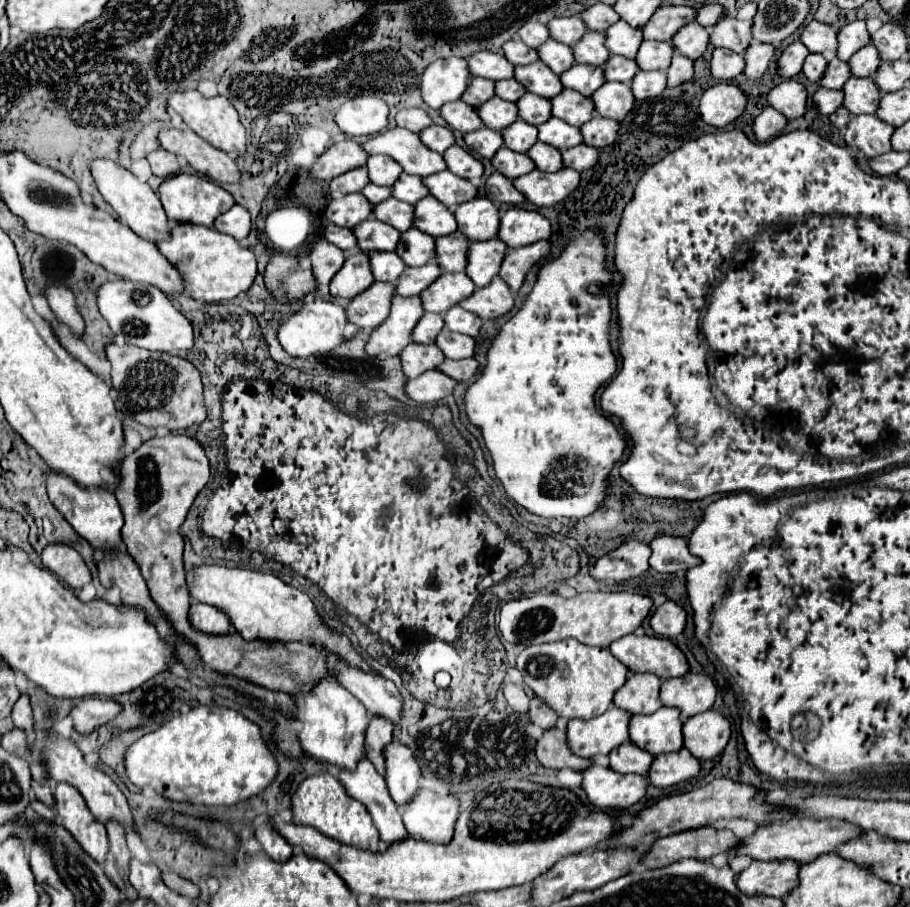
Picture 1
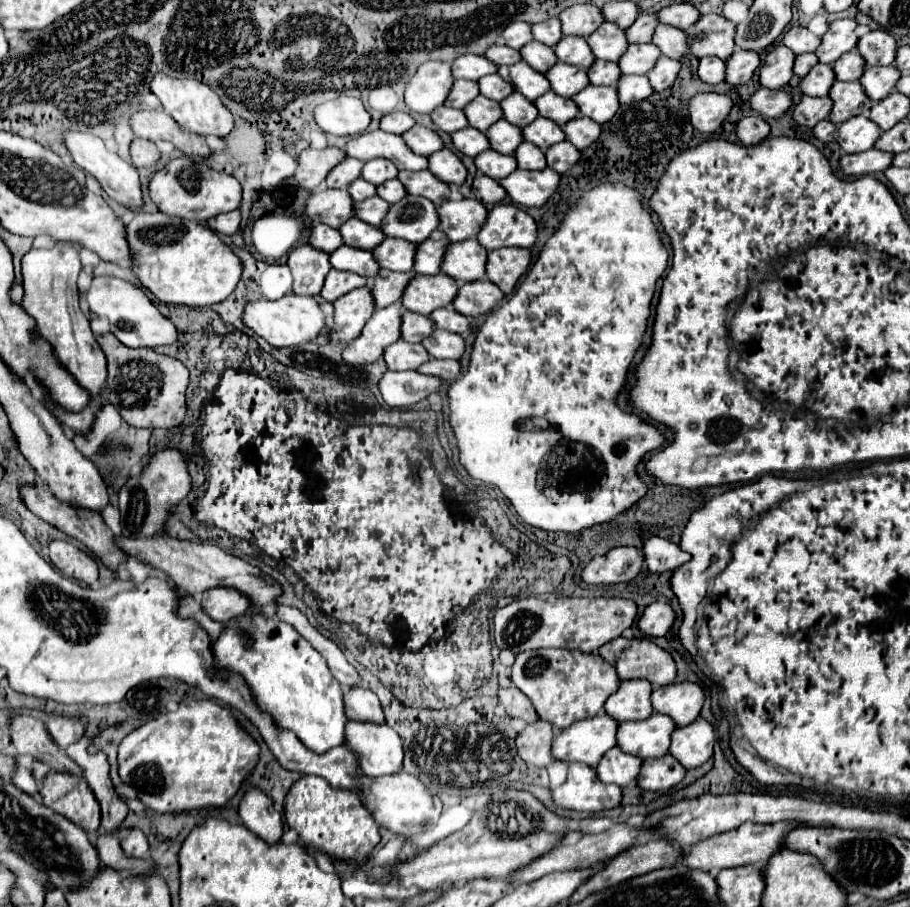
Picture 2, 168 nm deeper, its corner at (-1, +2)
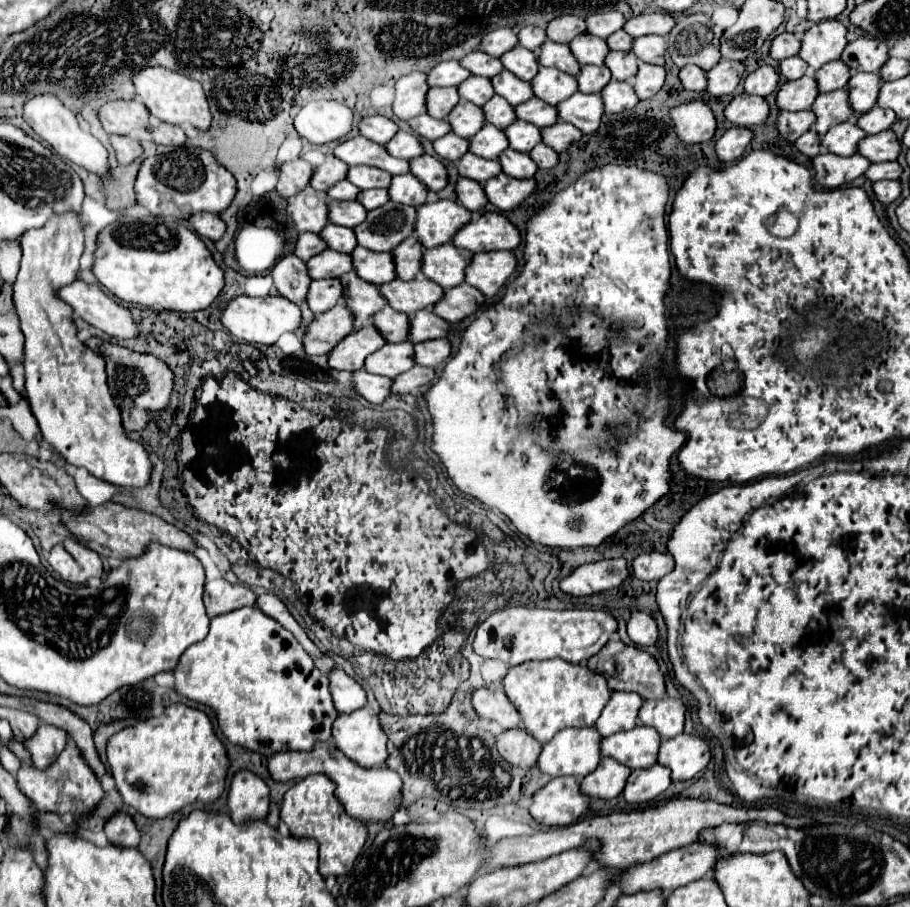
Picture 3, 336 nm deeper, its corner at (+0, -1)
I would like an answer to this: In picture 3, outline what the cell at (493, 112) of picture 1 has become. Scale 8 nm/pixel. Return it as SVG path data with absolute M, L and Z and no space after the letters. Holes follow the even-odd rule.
M460 102L448 116L448 122L452 124L452 132L462 136L462 138L472 138L484 124L484 112L482 108L470 104L470 102Z

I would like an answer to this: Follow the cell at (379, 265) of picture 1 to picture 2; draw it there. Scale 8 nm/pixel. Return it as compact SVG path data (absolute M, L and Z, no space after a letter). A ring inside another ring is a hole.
M347 245L333 251L329 259L331 259L331 267L337 271L351 271L363 277L373 277L379 271L379 265L373 259L371 251L363 251Z

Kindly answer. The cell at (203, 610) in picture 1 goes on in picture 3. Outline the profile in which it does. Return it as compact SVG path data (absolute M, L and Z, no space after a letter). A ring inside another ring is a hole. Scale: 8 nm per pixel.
M224 578L210 580L204 586L204 606L210 618L244 606L254 606L254 602L256 594L250 588L242 584L230 584Z

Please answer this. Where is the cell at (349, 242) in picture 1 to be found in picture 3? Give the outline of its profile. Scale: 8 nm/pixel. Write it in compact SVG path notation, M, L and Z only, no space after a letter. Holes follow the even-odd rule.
M302 232L298 236L298 242L296 242L296 250L294 254L302 260L308 260L320 252L324 252L328 248L328 244L322 240L320 234L314 234L314 232Z

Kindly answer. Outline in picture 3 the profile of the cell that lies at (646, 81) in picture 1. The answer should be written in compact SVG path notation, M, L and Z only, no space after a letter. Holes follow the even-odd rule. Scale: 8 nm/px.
M610 80L608 86L604 86L602 90L602 98L606 114L630 110L640 102L638 94L634 92L634 86L630 82L620 82L620 80Z

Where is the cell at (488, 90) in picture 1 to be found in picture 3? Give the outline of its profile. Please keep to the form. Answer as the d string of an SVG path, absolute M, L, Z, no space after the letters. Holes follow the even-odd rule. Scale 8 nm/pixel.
M432 88L430 94L426 96L428 114L434 118L446 118L458 102L460 96L456 88Z

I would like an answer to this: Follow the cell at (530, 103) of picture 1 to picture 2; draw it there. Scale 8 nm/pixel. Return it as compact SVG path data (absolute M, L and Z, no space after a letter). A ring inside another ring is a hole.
M511 93L507 95L507 99L503 99L501 103L501 109L503 109L503 119L509 121L511 125L517 125L517 127L525 127L529 125L539 113L535 111L535 105L531 101L527 101L523 95L519 93Z

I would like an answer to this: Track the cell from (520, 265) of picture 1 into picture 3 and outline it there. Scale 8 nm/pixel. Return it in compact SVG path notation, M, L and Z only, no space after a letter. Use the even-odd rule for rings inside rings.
M512 252L474 254L466 270L466 282L478 288L486 298L494 298L506 280L514 274L516 266L518 262Z

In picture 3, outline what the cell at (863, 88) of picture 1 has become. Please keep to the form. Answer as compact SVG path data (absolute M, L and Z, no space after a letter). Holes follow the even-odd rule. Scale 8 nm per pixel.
M848 88L820 94L812 108L818 118L814 128L820 136L824 136L830 130L830 126L846 122L850 116L854 116L854 110L850 108L850 100L848 100Z

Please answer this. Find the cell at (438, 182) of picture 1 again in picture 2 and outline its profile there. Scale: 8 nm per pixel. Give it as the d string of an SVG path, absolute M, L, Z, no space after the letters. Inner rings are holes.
M399 171L399 181L411 195L423 195L435 205L441 205L449 197L449 185L435 179L429 171Z

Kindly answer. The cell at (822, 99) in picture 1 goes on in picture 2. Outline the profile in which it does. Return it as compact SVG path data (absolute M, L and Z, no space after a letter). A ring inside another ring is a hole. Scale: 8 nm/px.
M801 97L793 111L793 119L798 126L813 129L819 121L827 119L831 113L831 99L827 97Z

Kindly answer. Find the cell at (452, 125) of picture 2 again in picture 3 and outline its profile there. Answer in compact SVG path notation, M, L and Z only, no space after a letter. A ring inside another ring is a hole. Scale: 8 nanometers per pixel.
M422 114L422 116L418 116L418 118L412 118L412 120L408 120L408 124L410 124L420 136L424 136L424 138L428 138L428 140L438 140L438 138L442 138L444 134L452 132L450 122L432 118L430 114Z

